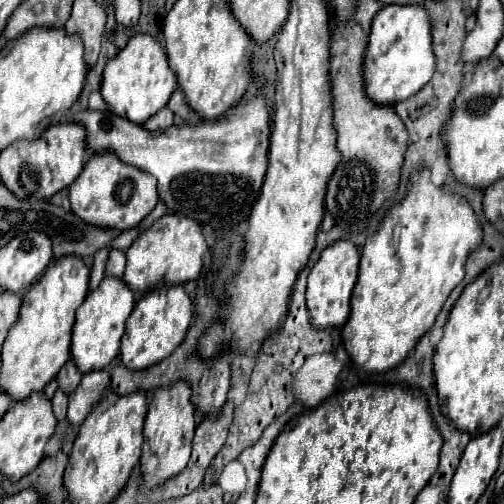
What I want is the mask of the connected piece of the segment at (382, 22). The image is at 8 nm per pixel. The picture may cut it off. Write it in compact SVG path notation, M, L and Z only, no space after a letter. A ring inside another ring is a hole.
M419 4L383 6L371 22L365 54L365 94L379 106L389 106L417 94L433 76L435 56L429 36L429 16Z

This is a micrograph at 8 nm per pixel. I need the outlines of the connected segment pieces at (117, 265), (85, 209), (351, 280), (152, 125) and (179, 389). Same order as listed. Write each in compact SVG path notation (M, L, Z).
M111 250L107 264L105 264L105 274L121 278L123 270L125 270L125 252L123 250Z
M105 152L95 154L85 164L79 178L69 186L69 200L75 216L79 216L85 224L123 232L139 226L139 222L155 208L159 196L153 176L147 176L147 172L117 160L113 152Z
M339 240L337 244L327 246L321 252L321 258L309 272L307 282L307 310L309 310L309 322L315 328L325 326L343 326L349 318L349 302L351 292L357 282L357 270L359 270L359 250L349 240Z
M163 108L159 110L155 116L151 116L143 126L149 128L151 132L157 132L157 130L165 130L173 124L173 112L169 108Z
M175 382L169 388L159 388L153 394L153 402L149 406L145 418L145 442L141 456L141 482L145 490L161 486L171 476L177 476L189 462L191 456L191 440L195 432L195 408L189 404L189 388L183 382Z

